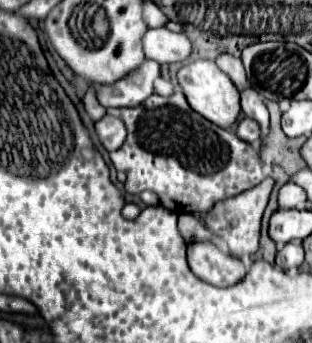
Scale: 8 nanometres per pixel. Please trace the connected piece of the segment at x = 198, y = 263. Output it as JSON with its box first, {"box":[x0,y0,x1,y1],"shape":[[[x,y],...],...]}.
{"box":[188,240,246,286],"shape":[[[208,240],[188,244],[188,264],[196,276],[214,286],[234,286],[246,276],[246,266],[240,258],[224,254]]]}

